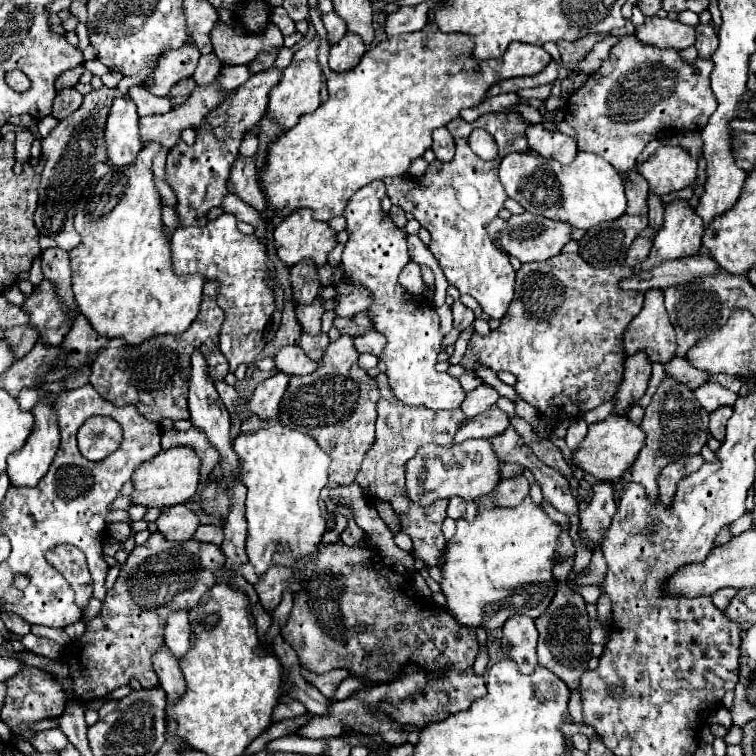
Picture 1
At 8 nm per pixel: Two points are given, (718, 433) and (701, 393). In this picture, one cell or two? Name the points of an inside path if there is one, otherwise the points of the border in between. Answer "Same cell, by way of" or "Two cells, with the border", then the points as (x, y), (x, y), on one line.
Two cells, with the border (709, 413), (714, 412), (716, 408), (721, 408), (722, 406), (733, 406)

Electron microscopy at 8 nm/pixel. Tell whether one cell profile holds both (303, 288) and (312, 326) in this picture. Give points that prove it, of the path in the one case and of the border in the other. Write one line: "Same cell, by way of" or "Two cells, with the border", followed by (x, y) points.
Two cells, with the border (295, 307), (298, 307), (300, 304), (310, 305), (312, 302), (314, 302), (315, 299), (317, 299)

